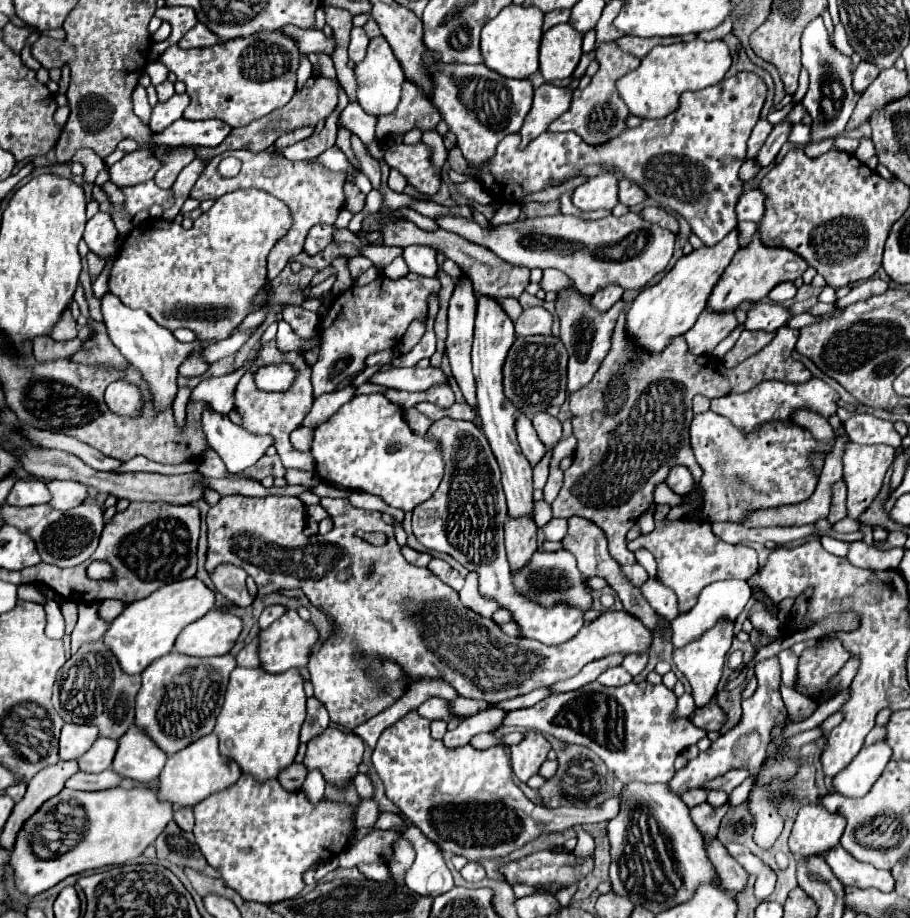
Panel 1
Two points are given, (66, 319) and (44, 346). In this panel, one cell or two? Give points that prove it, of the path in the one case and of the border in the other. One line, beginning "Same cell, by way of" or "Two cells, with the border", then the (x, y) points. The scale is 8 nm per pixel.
Two cells, with the border (50, 335), (51, 338), (53, 338), (53, 340), (56, 341), (70, 341), (70, 339), (77, 337)

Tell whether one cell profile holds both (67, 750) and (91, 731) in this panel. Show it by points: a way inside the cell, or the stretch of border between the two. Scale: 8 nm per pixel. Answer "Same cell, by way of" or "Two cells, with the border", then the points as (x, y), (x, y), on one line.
Same cell, by way of (77, 739)

